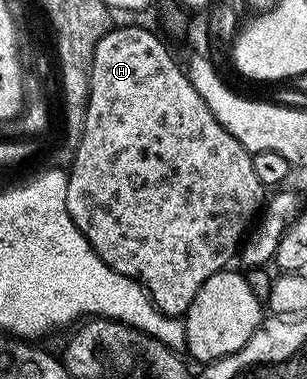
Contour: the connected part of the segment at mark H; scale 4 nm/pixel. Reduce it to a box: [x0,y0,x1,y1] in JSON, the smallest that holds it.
[67,26,267,318]

